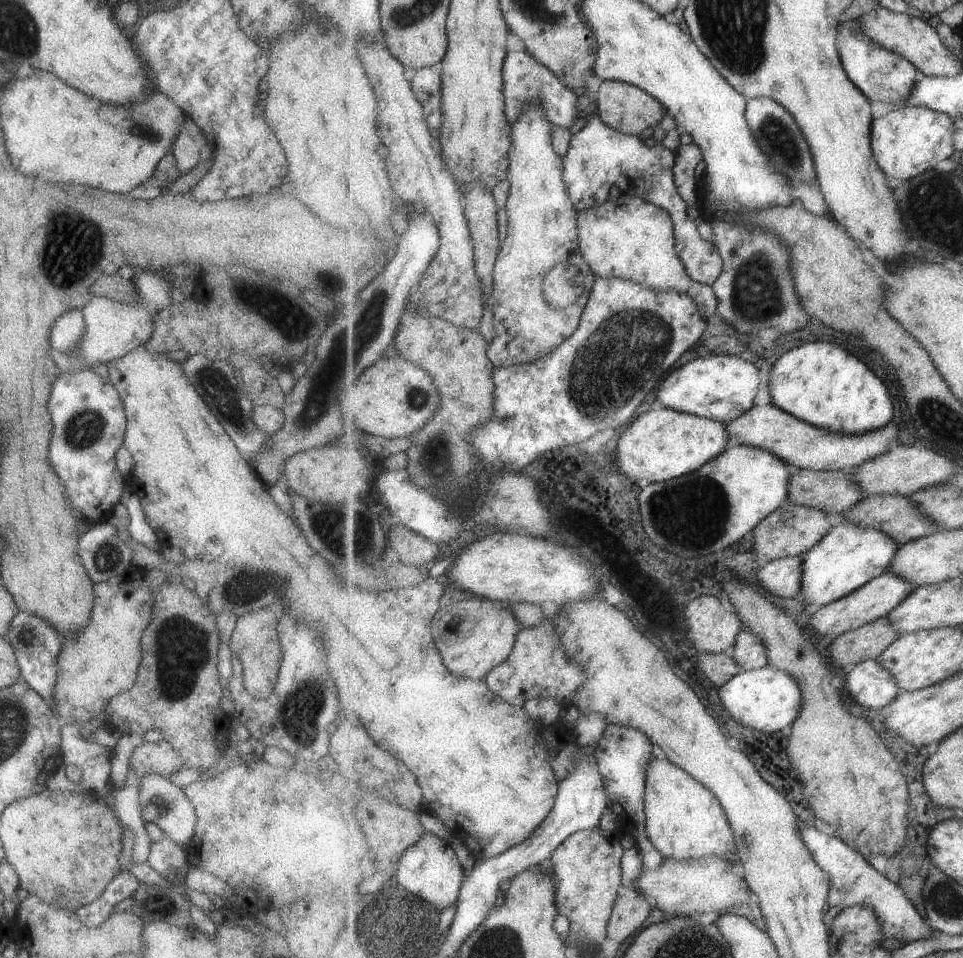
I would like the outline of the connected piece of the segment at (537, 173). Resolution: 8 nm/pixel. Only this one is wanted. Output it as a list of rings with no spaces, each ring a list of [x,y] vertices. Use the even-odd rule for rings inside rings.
[[[539,104],[526,106],[521,120],[513,126],[513,148],[509,152],[510,191],[506,202],[508,230],[494,266],[494,289],[490,300],[493,306],[495,336],[488,343],[488,355],[497,368],[529,364],[551,356],[582,322],[594,283],[598,279],[580,249],[578,208],[569,196],[564,181],[564,157],[553,146],[553,126],[545,109]]]

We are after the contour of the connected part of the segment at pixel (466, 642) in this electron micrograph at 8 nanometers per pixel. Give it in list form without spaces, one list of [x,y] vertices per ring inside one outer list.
[[[464,597],[442,608],[433,621],[436,643],[455,676],[483,680],[511,656],[522,625],[511,611],[513,604],[482,597]]]

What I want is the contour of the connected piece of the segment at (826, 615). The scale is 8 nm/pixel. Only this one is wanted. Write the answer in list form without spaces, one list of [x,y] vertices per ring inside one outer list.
[[[885,571],[851,594],[821,607],[808,620],[808,627],[813,630],[816,638],[823,637],[832,640],[838,635],[844,635],[846,632],[857,630],[860,626],[865,626],[874,620],[887,617],[887,614],[899,606],[915,589],[913,582],[901,578],[893,572]]]

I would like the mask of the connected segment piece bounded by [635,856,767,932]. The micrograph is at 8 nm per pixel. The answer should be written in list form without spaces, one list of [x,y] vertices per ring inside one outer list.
[[[706,856],[700,859],[664,859],[660,866],[655,870],[647,869],[643,870],[643,876],[641,880],[637,882],[637,888],[635,892],[643,894],[647,900],[650,900],[661,911],[667,914],[669,917],[674,915],[681,915],[686,917],[693,917],[699,914],[705,914],[705,912],[715,912],[717,914],[735,914],[749,918],[761,930],[767,932],[766,918],[762,912],[759,900],[756,899],[752,890],[749,890],[749,885],[745,878],[739,878],[735,872],[733,872],[733,863],[730,862],[730,858],[725,856]]]

